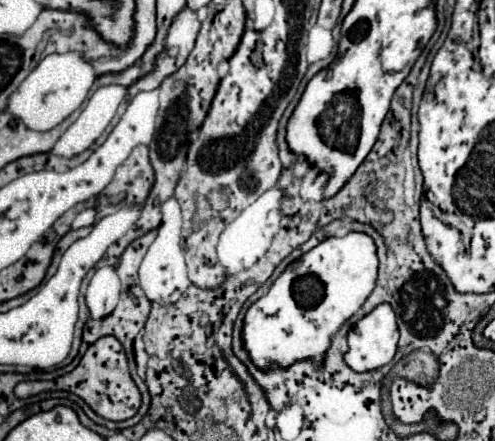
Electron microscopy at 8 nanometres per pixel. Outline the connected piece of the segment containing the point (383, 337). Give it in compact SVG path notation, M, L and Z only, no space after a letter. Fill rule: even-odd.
M387 302L379 304L377 308L373 308L367 316L363 316L349 332L347 332L347 344L349 350L345 352L345 362L349 368L353 368L355 372L369 372L369 370L377 370L385 364L389 364L395 356L397 350L397 340L399 340L399 330L397 330L397 320L395 320L395 312L391 310L391 306Z

